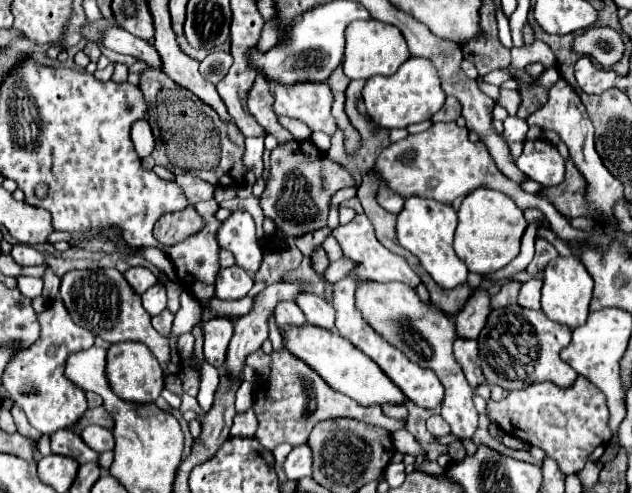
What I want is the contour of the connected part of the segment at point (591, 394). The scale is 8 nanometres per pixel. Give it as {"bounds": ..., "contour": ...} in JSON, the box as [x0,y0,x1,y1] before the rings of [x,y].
{"bounds":[488,375,610,475],"contour":[[[578,375],[576,381],[570,387],[566,387],[566,389],[562,389],[562,387],[550,383],[550,381],[544,381],[544,383],[532,383],[526,389],[520,389],[520,391],[510,391],[508,397],[504,397],[498,403],[496,401],[488,401],[488,417],[504,433],[508,433],[508,435],[512,435],[516,439],[522,439],[528,445],[544,449],[546,455],[558,463],[558,467],[560,467],[560,471],[564,475],[582,471],[582,467],[588,461],[598,461],[600,455],[604,453],[604,447],[610,441],[610,429],[606,425],[606,421],[608,421],[606,397],[594,383],[590,383],[582,375]]]}

